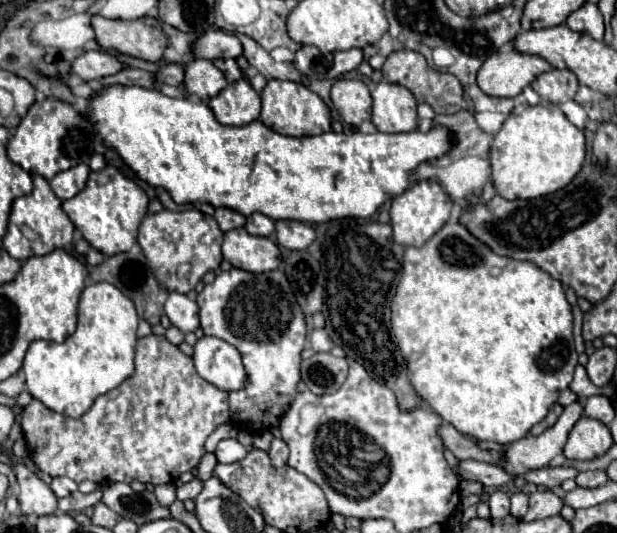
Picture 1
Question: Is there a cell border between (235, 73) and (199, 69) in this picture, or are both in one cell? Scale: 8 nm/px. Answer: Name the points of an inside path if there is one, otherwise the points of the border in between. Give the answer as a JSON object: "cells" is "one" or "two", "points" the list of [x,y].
{"cells":"two","points":[[213,61],[213,64],[215,64],[217,68],[220,68],[223,71],[223,74],[225,74],[225,78],[227,78],[229,84]]}

